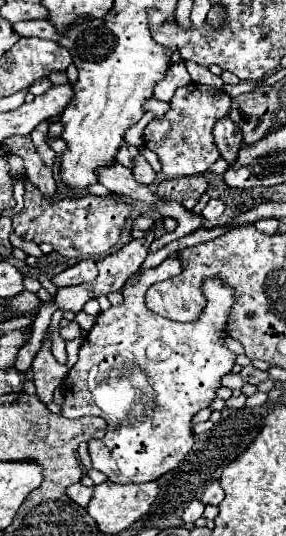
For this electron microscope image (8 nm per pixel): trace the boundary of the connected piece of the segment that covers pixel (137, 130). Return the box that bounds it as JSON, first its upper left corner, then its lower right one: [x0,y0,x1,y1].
[125,112,153,146]

